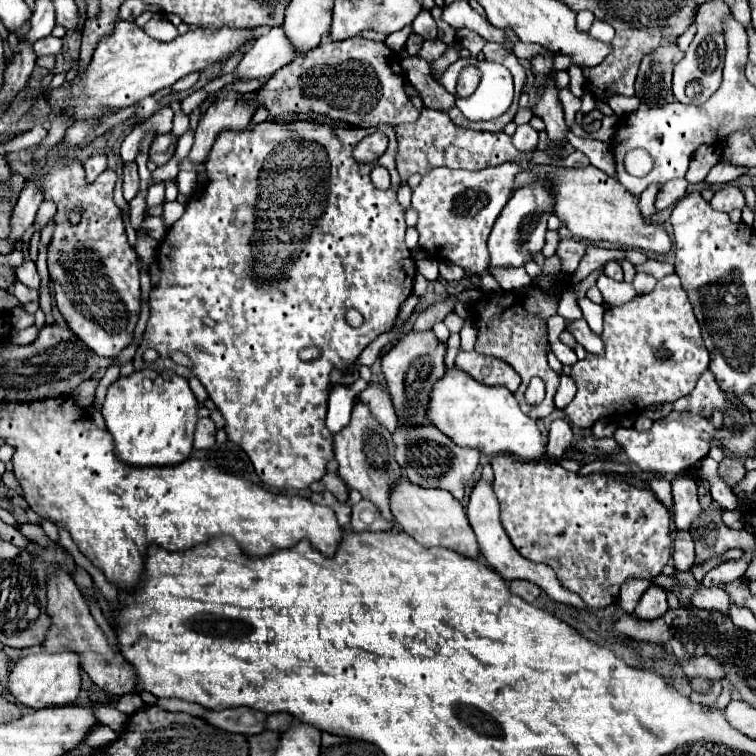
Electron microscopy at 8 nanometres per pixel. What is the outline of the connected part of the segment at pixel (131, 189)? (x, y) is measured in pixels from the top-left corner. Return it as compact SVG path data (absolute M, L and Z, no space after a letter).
M124 163L124 199L132 201L138 193L138 169L136 163Z

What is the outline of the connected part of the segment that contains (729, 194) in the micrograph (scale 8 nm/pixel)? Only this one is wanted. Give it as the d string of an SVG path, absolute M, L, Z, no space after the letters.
M726 185L726 187L720 187L720 189L714 193L710 205L712 205L716 211L728 213L728 211L732 211L732 209L742 209L742 207L746 205L746 201L744 201L744 193L742 193L740 187L736 187L736 185Z

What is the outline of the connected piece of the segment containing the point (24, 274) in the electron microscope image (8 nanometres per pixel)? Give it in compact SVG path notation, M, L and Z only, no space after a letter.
M26 259L20 267L16 267L16 277L28 289L38 289L40 287L40 279L38 279L38 273L36 273L36 265L30 259Z

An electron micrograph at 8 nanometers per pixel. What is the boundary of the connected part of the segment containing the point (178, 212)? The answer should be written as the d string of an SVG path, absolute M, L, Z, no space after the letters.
M164 203L162 217L166 221L166 227L172 227L182 217L182 213L184 213L184 205L180 205L180 203Z

